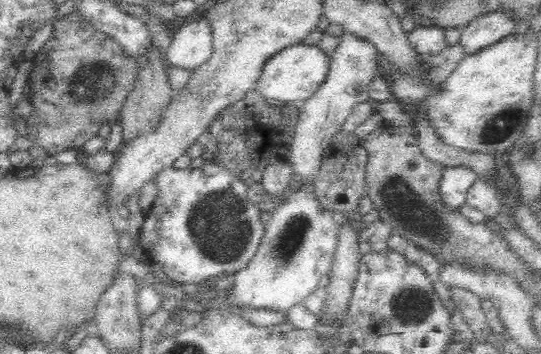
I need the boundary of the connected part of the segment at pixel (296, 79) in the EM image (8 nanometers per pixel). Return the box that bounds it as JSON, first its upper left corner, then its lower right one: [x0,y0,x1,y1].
[253,44,331,102]

